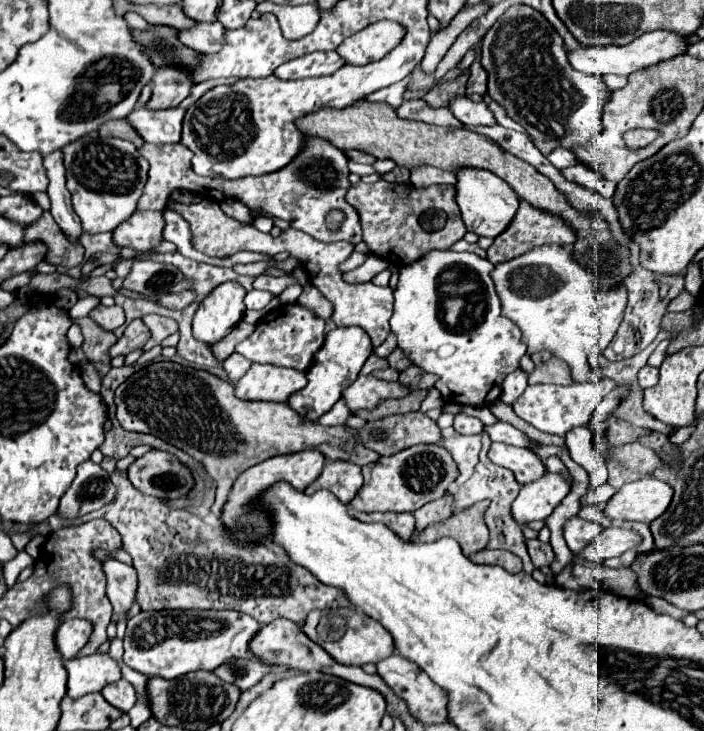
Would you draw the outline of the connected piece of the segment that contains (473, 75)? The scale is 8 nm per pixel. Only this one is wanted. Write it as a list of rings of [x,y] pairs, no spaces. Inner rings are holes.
[[[475,60],[471,64],[471,70],[469,70],[467,94],[481,94],[481,96],[485,96],[485,92],[487,92],[487,72],[479,64],[479,60]]]

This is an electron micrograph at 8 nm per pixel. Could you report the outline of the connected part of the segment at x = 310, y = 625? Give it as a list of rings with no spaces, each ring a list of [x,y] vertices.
[[[337,608],[337,612],[345,618],[345,626],[347,626],[347,632],[345,636],[339,640],[339,642],[323,642],[319,636],[317,636],[317,624],[319,624],[319,618],[323,616],[321,610],[311,610],[305,618],[305,624],[303,624],[303,632],[315,642],[319,644],[333,660],[337,660],[339,664],[349,664],[349,666],[363,666],[367,662],[377,662],[381,658],[387,658],[393,654],[395,650],[395,644],[391,640],[391,634],[375,620],[371,620],[371,616],[355,610],[355,608]]]

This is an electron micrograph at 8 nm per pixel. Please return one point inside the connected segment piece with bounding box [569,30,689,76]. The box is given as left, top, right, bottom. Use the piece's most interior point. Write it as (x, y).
(654, 47)

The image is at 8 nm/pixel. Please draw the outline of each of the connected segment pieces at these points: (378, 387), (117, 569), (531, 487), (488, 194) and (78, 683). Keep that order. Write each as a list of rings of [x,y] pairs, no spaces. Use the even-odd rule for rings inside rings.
[[[359,376],[345,392],[343,398],[347,400],[347,406],[351,412],[359,408],[375,408],[385,398],[403,398],[407,388],[403,388],[399,382],[383,382],[373,376]]]
[[[107,560],[103,564],[103,572],[107,578],[107,598],[113,606],[113,612],[119,616],[116,636],[122,639],[127,628],[125,612],[135,602],[135,568],[117,560]]]
[[[547,472],[543,480],[535,484],[525,484],[511,506],[511,516],[517,524],[527,524],[533,520],[547,520],[555,506],[569,494],[567,482],[561,476]]]
[[[461,168],[457,172],[457,204],[461,208],[461,216],[469,232],[475,232],[477,236],[495,238],[505,232],[505,228],[515,218],[519,208],[519,196],[515,196],[511,186],[491,172],[483,172],[477,168]]]
[[[91,654],[83,658],[65,660],[65,670],[69,674],[67,680],[67,696],[81,698],[91,692],[101,692],[107,684],[113,684],[121,678],[119,664],[109,654]]]

